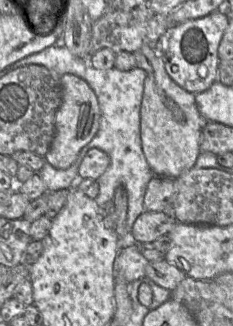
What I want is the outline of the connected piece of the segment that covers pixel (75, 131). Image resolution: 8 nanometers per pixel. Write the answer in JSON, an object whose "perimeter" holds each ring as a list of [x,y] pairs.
{"perimeter":[[[65,74],[61,76],[60,82],[62,87],[62,103],[55,117],[55,135],[44,158],[54,168],[64,170],[76,161],[80,150],[98,132],[101,110],[96,94],[86,81],[75,75]]]}

